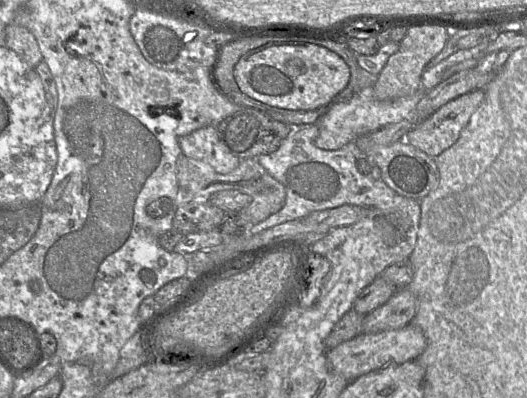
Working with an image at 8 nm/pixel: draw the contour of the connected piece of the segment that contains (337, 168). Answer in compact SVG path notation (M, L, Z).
M317 124L291 127L291 132L276 151L258 157L260 165L284 186L285 204L265 220L249 225L248 233L255 234L284 222L344 204L386 208L397 195L382 179L375 180L360 172L357 160L363 154L360 153L355 142L349 142L336 150L321 149L315 145L319 133Z

